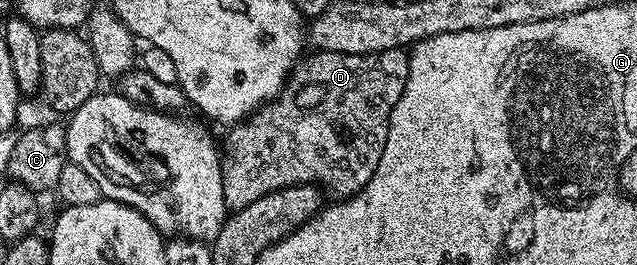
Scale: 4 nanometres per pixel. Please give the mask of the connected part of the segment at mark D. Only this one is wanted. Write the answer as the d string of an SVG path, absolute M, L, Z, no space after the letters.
M389 49L379 53L365 53L364 55L348 55L347 53L323 53L311 52L303 56L290 72L290 78L286 85L278 92L278 96L272 101L267 101L256 112L251 113L245 121L237 122L229 126L226 137L226 151L224 147L224 160L222 162L222 182L224 183L224 199L231 210L248 207L248 203L256 203L264 195L272 191L287 189L293 185L317 185L327 194L331 193L334 199L349 199L355 197L360 190L372 179L376 171L376 163L380 163L380 155L384 155L384 143L388 139L388 123L396 103L406 86L408 79L408 67L410 66L411 54L406 49Z

